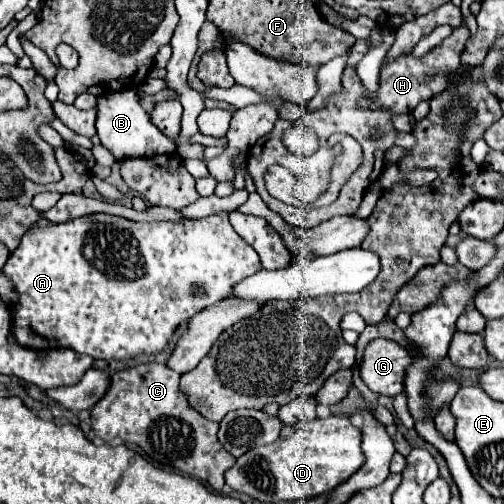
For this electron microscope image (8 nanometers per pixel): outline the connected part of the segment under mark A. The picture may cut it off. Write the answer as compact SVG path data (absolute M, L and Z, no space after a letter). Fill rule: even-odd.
M93 213L67 223L57 223L25 233L19 247L9 255L1 269L1 275L15 285L17 293L17 303L9 305L13 319L9 343L39 351L65 347L107 361L159 355L169 347L169 341L181 323L187 325L205 307L229 299L233 287L241 279L261 269L257 251L233 231L227 213L211 215L205 221L183 219L159 223L141 223L117 215Z

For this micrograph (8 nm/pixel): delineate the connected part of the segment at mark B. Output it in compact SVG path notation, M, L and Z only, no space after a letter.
M125 89L117 93L109 93L99 97L97 105L97 135L101 145L117 159L137 159L137 157L155 157L167 155L175 151L175 143L171 143L149 119L143 107L137 101L135 89Z

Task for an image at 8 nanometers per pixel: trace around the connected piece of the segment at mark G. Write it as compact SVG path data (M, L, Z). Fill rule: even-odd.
M373 339L365 347L361 379L371 391L395 397L405 391L405 373L411 363L411 353L397 341Z

